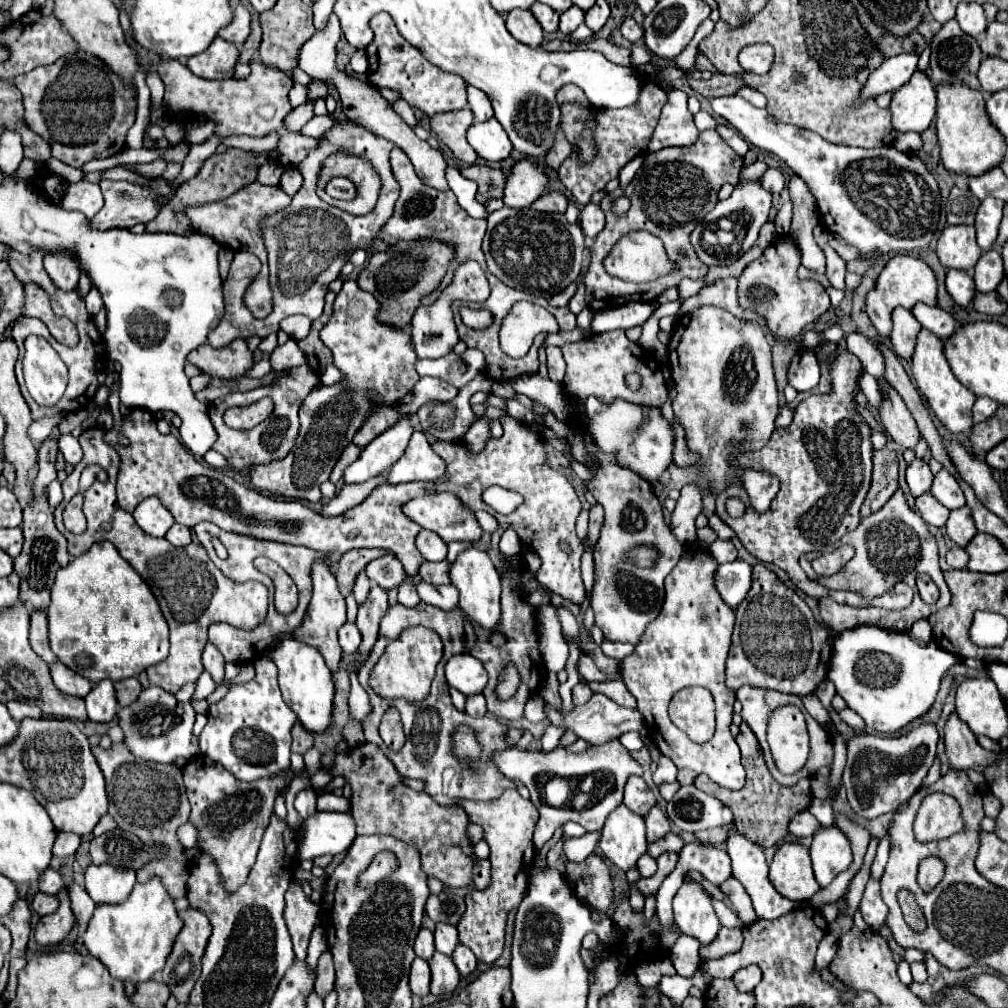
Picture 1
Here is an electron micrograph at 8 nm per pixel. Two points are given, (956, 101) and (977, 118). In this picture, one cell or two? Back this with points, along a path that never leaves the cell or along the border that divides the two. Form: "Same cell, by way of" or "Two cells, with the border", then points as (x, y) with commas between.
Same cell, by way of (962, 116)

